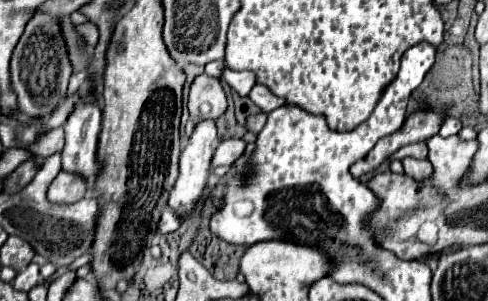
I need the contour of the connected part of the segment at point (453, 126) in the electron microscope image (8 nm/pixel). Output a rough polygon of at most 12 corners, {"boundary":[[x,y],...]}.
{"boundary":[[443,119],[439,135],[457,135],[461,129],[459,119]]}

